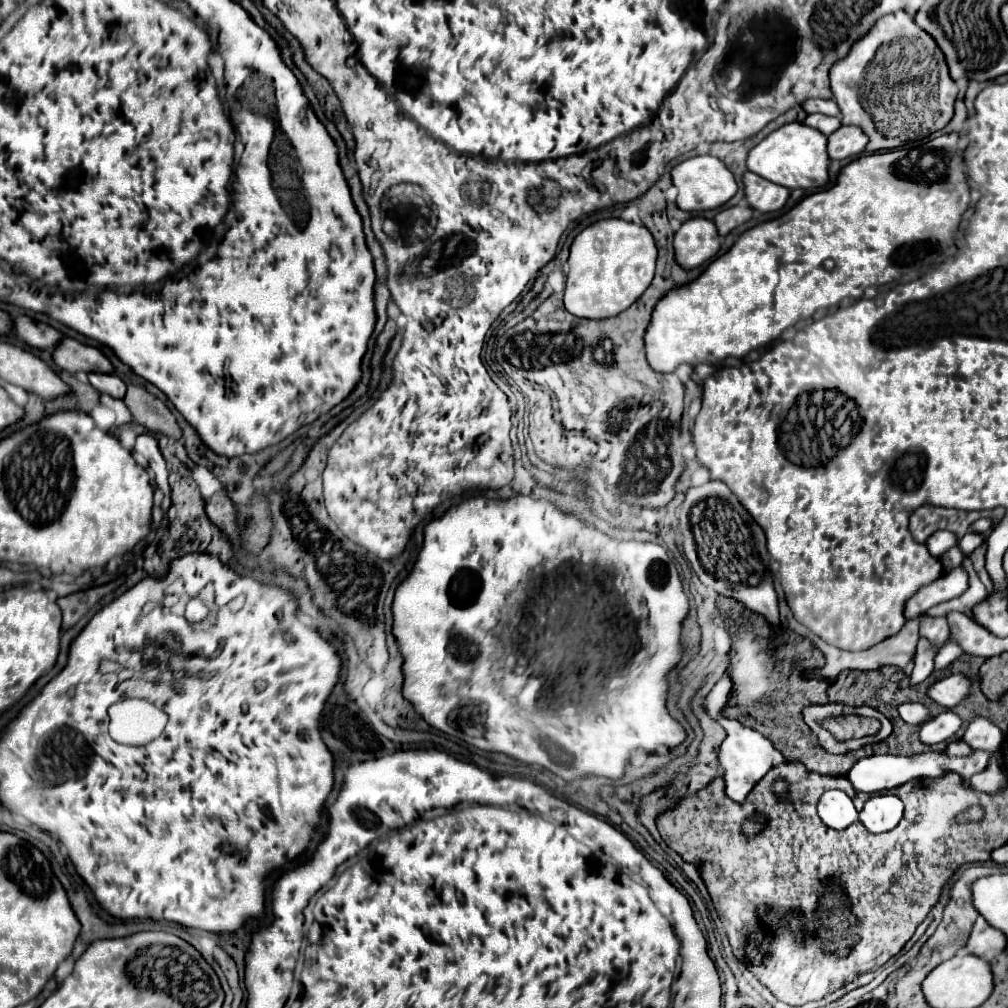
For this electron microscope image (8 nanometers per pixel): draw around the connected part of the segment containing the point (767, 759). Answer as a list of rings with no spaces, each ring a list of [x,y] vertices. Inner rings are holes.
[[[725,691],[723,695],[723,701],[717,703],[719,709],[705,709],[705,713],[713,719],[713,721],[719,721],[727,733],[725,741],[721,743],[719,747],[719,755],[717,755],[717,761],[723,769],[723,779],[725,779],[725,791],[727,795],[731,795],[733,801],[743,801],[747,797],[747,793],[751,791],[751,787],[755,787],[755,783],[759,783],[759,779],[763,779],[763,775],[767,775],[773,767],[779,767],[783,763],[783,755],[771,745],[771,741],[763,735],[759,735],[757,731],[741,725],[739,721],[731,721],[731,719],[725,719],[721,717],[721,707],[725,705],[727,701],[727,695],[729,691]],[[779,757],[779,763],[775,763],[775,759]]]

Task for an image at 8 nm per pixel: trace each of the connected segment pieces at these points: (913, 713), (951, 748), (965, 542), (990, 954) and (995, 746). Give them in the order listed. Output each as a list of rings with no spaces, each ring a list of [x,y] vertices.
[[[903,703],[898,707],[899,716],[908,724],[919,725],[929,720],[928,708],[920,703]]]
[[[957,739],[957,741],[951,741],[949,745],[947,745],[947,755],[949,757],[967,757],[967,755],[971,755],[971,747],[963,741],[963,739]]]
[[[969,531],[969,533],[965,533],[965,537],[959,541],[959,547],[961,547],[961,551],[967,555],[967,553],[971,553],[975,547],[979,547],[983,541],[985,541],[985,535],[975,533],[975,531]]]
[[[979,917],[973,925],[971,937],[965,945],[967,953],[973,953],[981,959],[991,961],[995,955],[1003,953],[1007,947],[1007,937],[1003,937],[1003,933],[995,927],[991,927],[983,917]]]
[[[975,715],[963,735],[963,739],[971,747],[979,747],[983,751],[999,751],[1003,747],[1003,731],[987,717]]]

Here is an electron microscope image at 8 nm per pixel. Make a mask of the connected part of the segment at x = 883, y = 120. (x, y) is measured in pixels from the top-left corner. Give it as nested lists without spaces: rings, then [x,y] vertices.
[[[905,11],[881,17],[849,55],[831,67],[829,77],[843,125],[859,125],[869,135],[869,153],[925,139],[953,117],[957,85],[949,77],[945,55]]]

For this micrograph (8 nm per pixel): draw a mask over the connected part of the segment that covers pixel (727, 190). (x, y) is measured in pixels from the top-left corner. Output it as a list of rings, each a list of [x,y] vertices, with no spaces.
[[[697,155],[697,157],[685,159],[671,171],[671,177],[673,177],[673,185],[679,189],[677,205],[683,211],[717,209],[725,205],[737,193],[737,183],[735,183],[733,173],[727,169],[727,165],[721,159],[713,155]]]

